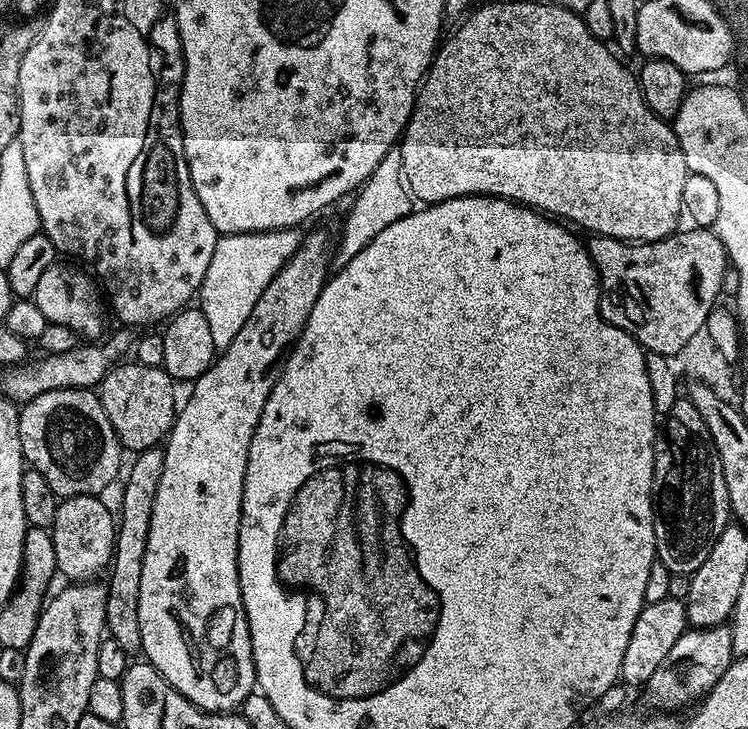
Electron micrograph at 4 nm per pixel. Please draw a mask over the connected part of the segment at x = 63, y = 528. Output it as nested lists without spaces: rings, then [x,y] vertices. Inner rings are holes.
[[[65,496],[57,503],[50,533],[54,544],[56,571],[68,582],[88,582],[105,571],[112,562],[117,517],[100,496]]]

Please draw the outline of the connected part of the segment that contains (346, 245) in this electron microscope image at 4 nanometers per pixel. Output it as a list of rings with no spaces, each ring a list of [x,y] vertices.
[[[399,145],[386,152],[386,157],[382,158],[375,168],[374,174],[364,182],[354,199],[356,200],[344,220],[338,246],[336,248],[335,245],[332,254],[332,262],[337,269],[344,266],[346,262],[350,262],[350,258],[354,258],[355,254],[360,253],[374,237],[377,237],[391,223],[408,216],[414,210],[413,197],[404,181],[402,152]]]

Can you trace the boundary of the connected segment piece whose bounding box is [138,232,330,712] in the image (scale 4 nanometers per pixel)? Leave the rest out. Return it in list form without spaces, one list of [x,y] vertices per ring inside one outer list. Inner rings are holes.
[[[312,232],[303,237],[300,248],[288,259],[286,266],[262,290],[262,298],[258,298],[258,306],[250,310],[250,318],[246,318],[246,326],[238,330],[238,335],[230,346],[226,346],[212,361],[212,365],[191,385],[192,393],[188,401],[179,405],[176,420],[172,424],[172,431],[166,437],[163,445],[164,465],[162,466],[162,478],[158,482],[158,494],[154,494],[154,510],[150,514],[150,538],[146,538],[146,558],[142,558],[142,590],[138,590],[138,626],[142,630],[140,647],[147,663],[153,666],[166,678],[178,694],[182,694],[194,706],[198,706],[204,712],[232,712],[243,705],[244,699],[256,688],[256,667],[254,666],[254,654],[250,642],[250,630],[246,610],[242,602],[242,590],[238,578],[238,530],[240,529],[240,515],[242,514],[242,490],[246,478],[246,462],[250,454],[250,442],[254,438],[254,430],[258,426],[258,418],[262,418],[262,410],[270,398],[272,388],[276,384],[276,378],[280,375],[281,361],[285,359],[286,350],[291,349],[300,336],[300,331],[306,326],[306,318],[310,318],[310,310],[314,310],[314,302],[318,302],[318,294],[324,289],[330,275],[330,244],[328,248],[328,236],[324,232]]]

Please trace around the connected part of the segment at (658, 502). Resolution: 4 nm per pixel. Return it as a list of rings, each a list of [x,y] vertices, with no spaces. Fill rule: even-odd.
[[[687,398],[674,402],[662,420],[656,438],[654,450],[654,474],[652,475],[652,521],[654,522],[654,538],[656,539],[656,559],[666,566],[673,577],[691,578],[706,562],[710,550],[714,550],[714,542],[718,542],[718,534],[730,523],[730,509],[726,494],[726,478],[722,478],[722,462],[718,462],[718,454],[706,426],[702,422],[702,414],[694,410]]]

